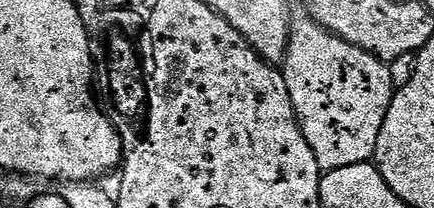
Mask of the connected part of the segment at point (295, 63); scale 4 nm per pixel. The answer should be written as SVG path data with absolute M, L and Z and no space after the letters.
M306 17L302 23L292 24L289 47L285 50L283 60L283 74L297 119L301 122L301 132L307 137L322 172L356 163L367 163L376 156L379 133L383 129L383 121L387 117L389 106L393 104L395 94L393 78L386 60L376 59L371 53L348 43L333 31Z

